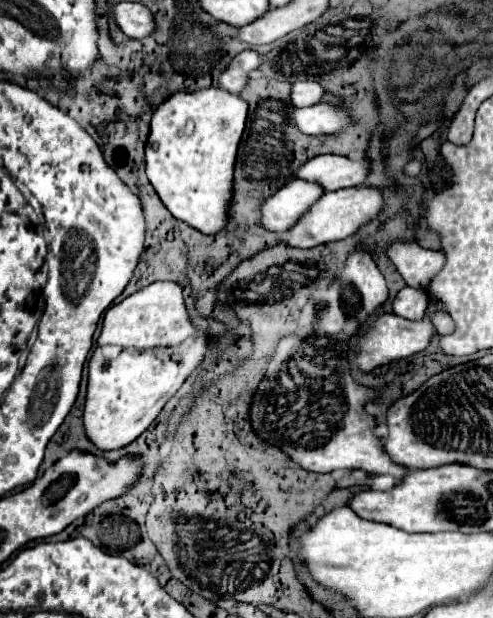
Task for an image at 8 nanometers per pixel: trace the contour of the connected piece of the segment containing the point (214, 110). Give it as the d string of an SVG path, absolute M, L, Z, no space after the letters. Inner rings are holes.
M221 87L197 89L191 93L185 91L173 93L153 111L149 139L145 147L145 173L149 183L155 187L159 199L175 219L209 235L223 229L223 225L227 223L227 205L231 203L233 197L233 167L237 147L245 129L245 121L247 121L247 103L239 95L231 95ZM187 121L195 123L193 135L177 135L187 125Z

